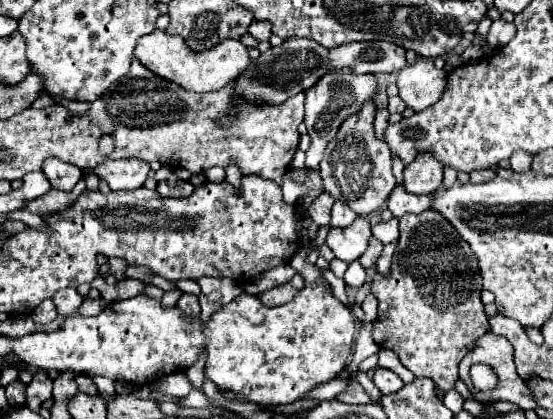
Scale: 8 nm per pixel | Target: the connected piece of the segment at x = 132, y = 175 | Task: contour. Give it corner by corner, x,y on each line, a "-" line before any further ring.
138,157
130,159
108,159
94,169
94,173
108,181
112,191
120,189
138,189
144,185
150,173
150,163
140,161

